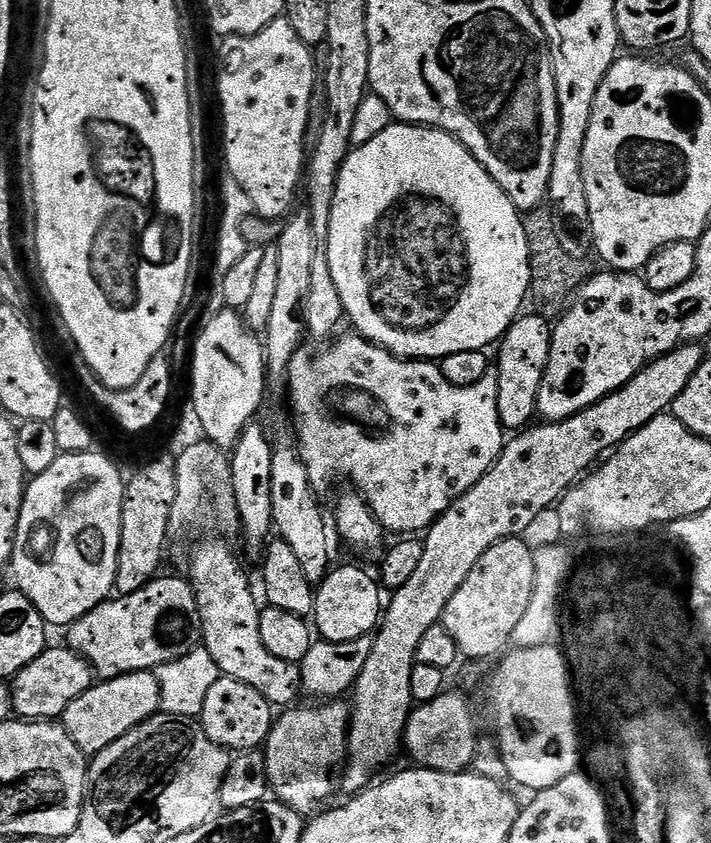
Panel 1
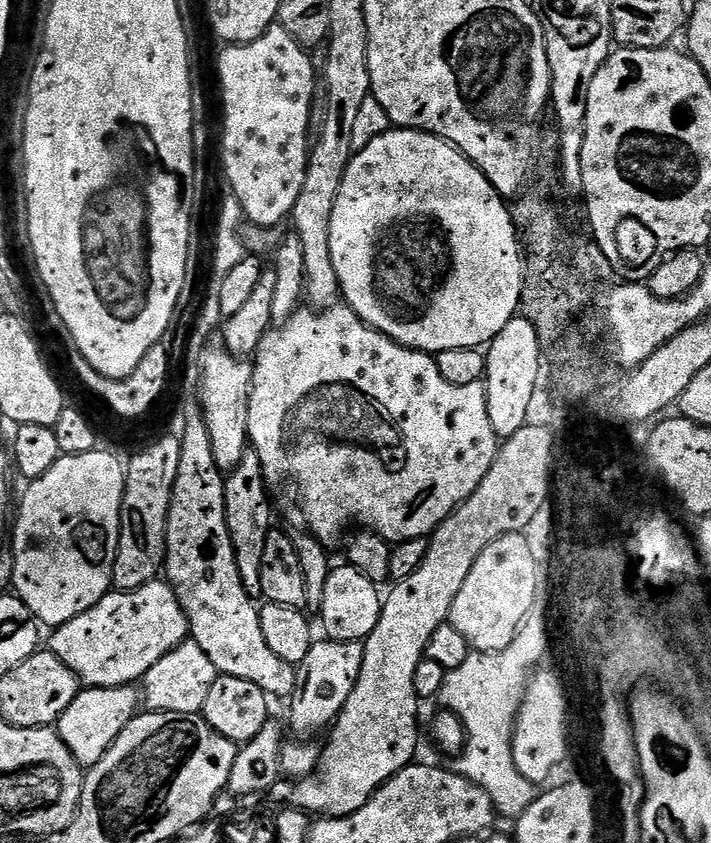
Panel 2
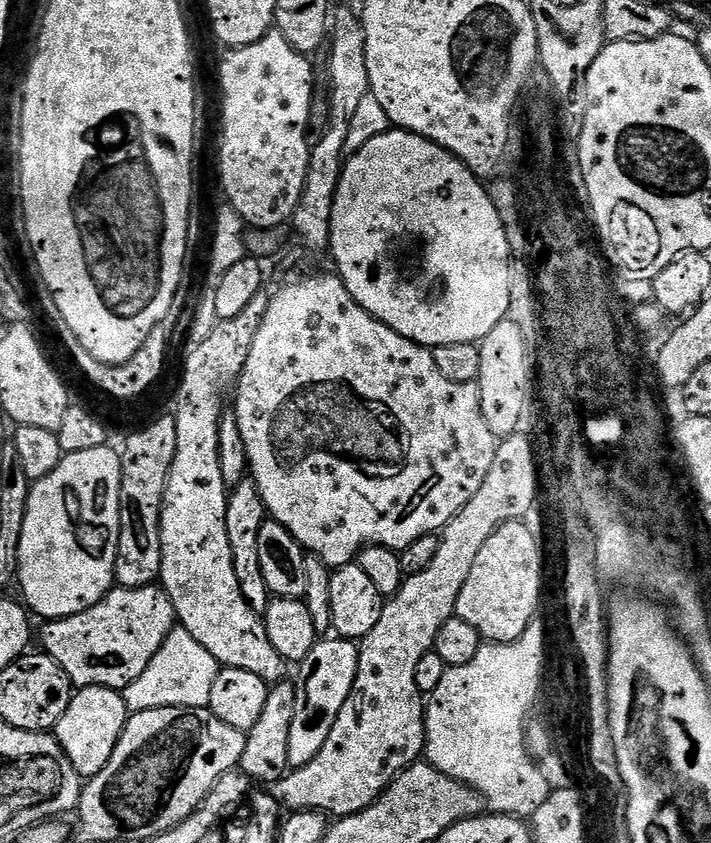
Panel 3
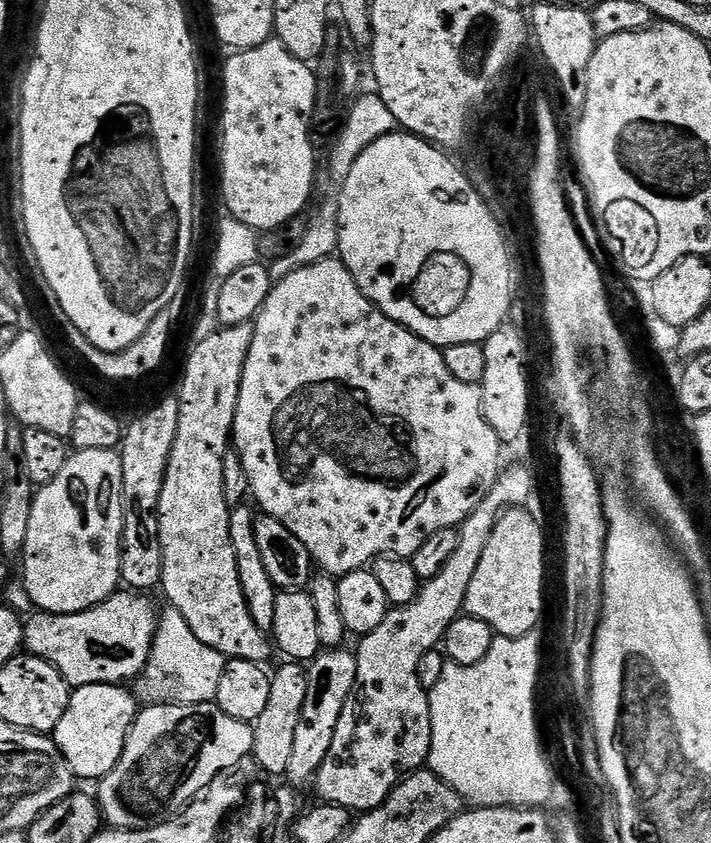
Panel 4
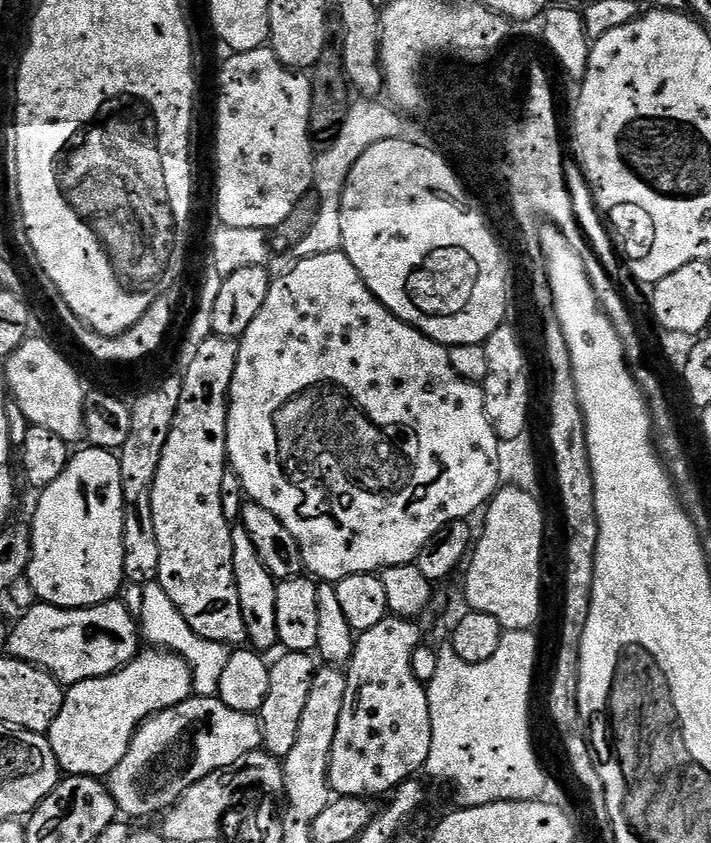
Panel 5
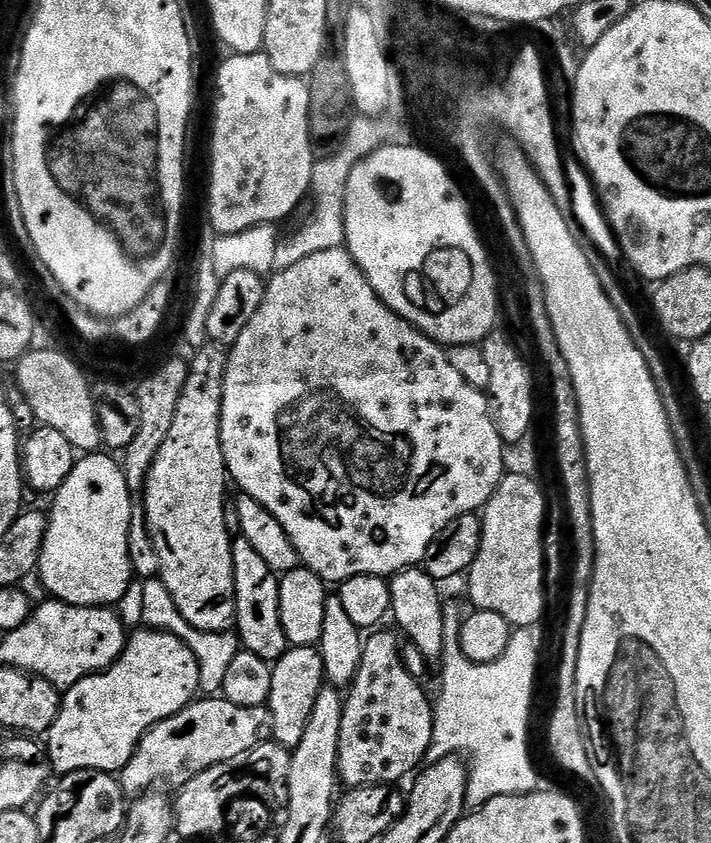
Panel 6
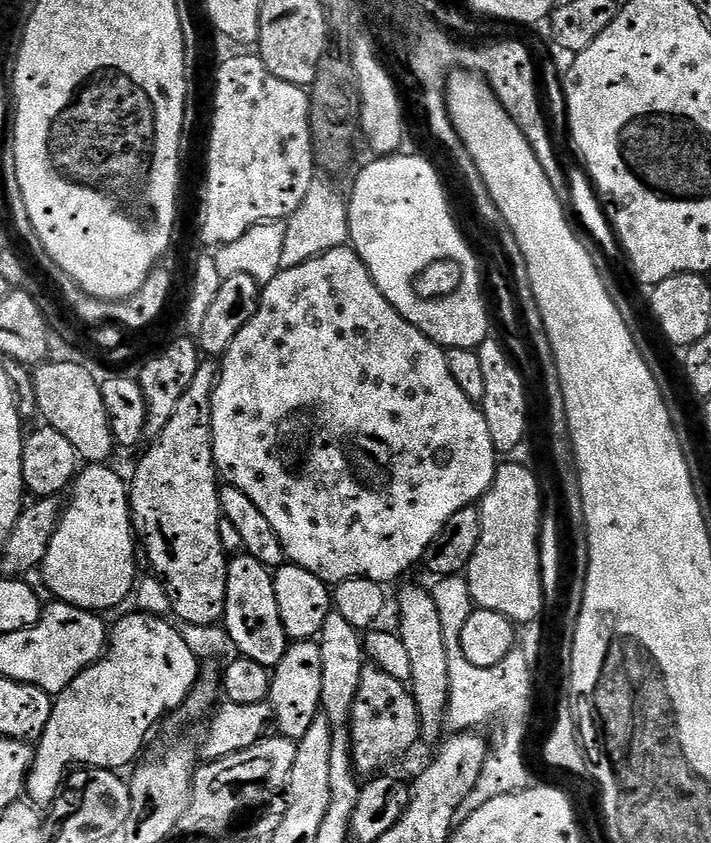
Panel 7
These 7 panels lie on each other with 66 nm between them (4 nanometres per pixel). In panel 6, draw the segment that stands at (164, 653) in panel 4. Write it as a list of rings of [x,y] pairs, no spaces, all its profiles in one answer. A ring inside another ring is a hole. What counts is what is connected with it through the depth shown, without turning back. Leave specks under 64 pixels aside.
[[[159,577],[145,580],[141,583],[142,594],[140,596],[141,623],[155,631],[169,632],[179,637],[181,641],[191,650],[199,662],[199,680],[201,691],[208,696],[217,695],[224,687],[226,671],[229,670],[231,662],[241,651],[242,645],[239,637],[231,632],[202,632],[192,627],[178,610],[164,581]]]

